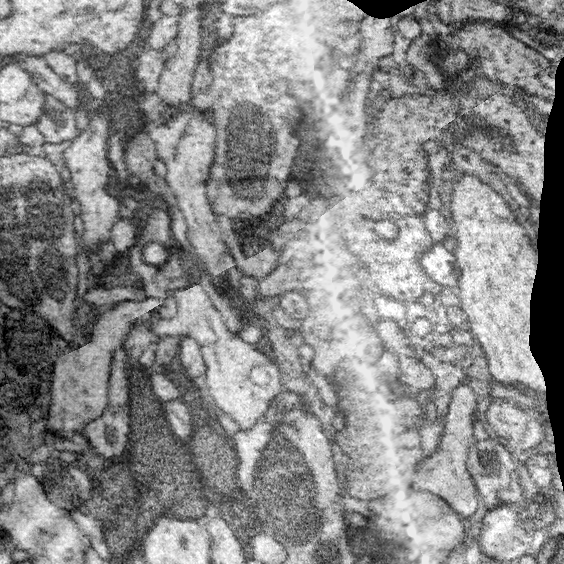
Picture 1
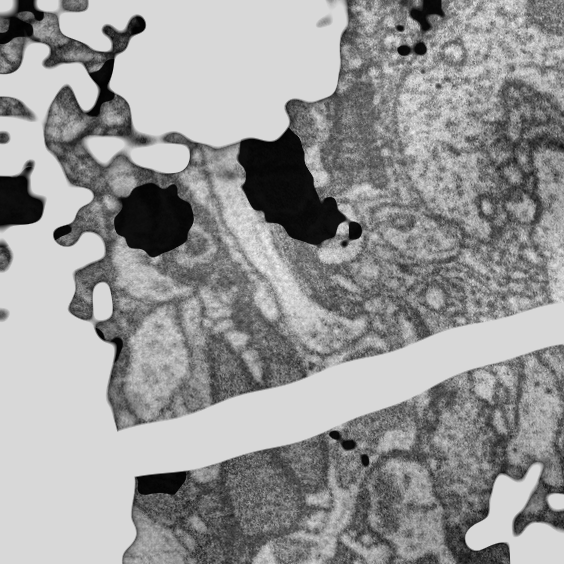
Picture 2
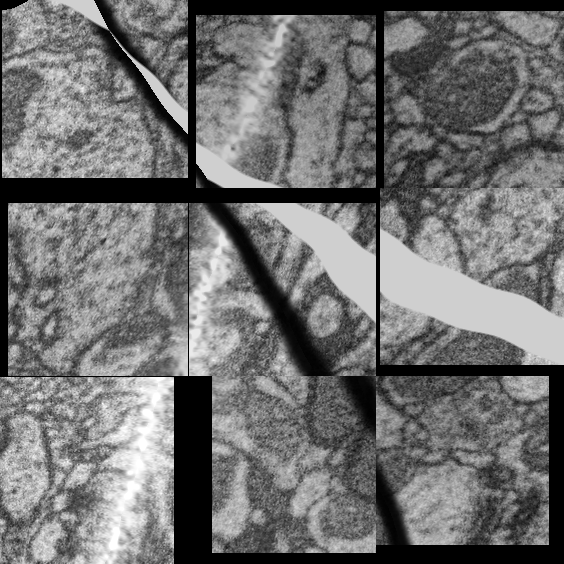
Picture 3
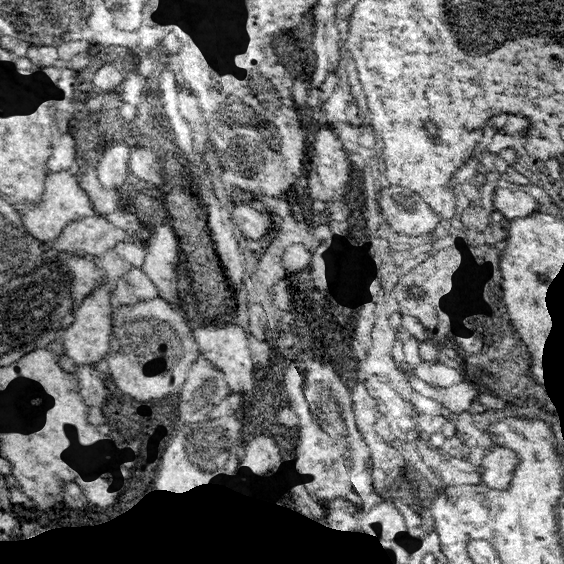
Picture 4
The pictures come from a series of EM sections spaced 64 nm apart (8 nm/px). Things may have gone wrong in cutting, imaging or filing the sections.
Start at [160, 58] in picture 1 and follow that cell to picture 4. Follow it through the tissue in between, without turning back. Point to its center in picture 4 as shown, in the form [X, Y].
[126, 3]

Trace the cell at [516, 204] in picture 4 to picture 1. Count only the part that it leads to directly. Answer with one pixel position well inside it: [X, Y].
[437, 262]

